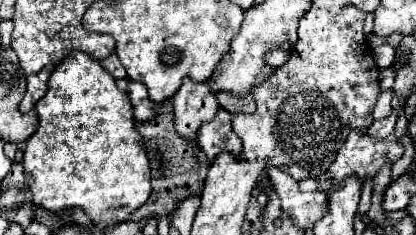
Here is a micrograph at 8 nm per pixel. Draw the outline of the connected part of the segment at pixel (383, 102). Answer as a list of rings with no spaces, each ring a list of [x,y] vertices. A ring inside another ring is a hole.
[[[382,91],[376,105],[374,105],[374,119],[382,119],[390,115],[390,101],[392,101],[392,91]]]

